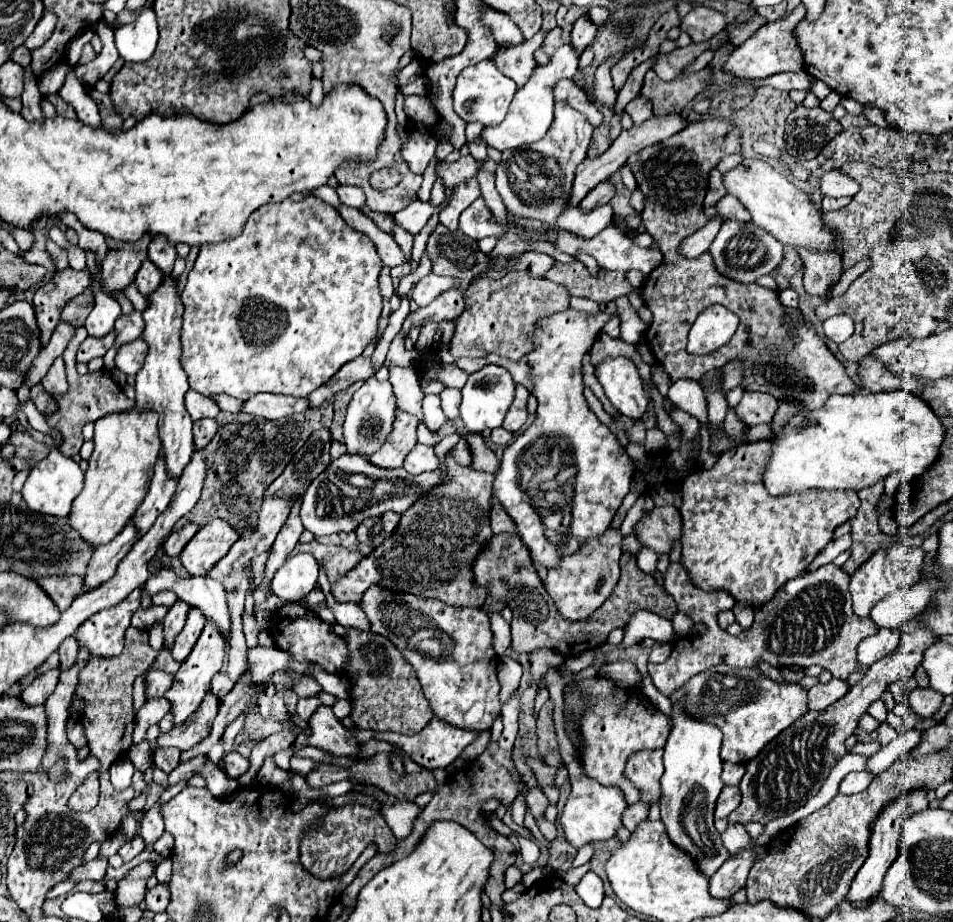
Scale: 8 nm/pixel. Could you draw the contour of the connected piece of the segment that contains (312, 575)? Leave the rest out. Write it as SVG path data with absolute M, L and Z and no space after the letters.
M312 554L290 556L272 578L272 594L284 602L296 602L314 590L318 582L318 562Z

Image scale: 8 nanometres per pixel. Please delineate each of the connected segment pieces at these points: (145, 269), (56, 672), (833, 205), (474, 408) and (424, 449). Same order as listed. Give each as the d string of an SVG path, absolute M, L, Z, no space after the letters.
M148 258L142 262L140 272L136 272L136 280L134 284L138 286L138 290L148 296L150 292L154 292L158 288L158 284L162 282L162 272L160 268L156 268L156 264L152 264Z
M60 666L38 674L32 680L32 684L22 692L22 700L26 704L44 704L46 698L54 692L54 688L58 684L58 676L60 676Z
M846 196L846 198L823 198L822 200L822 210L824 212L830 212L830 210L838 210L842 206L846 206L852 198Z
M486 364L482 370L474 372L466 386L462 388L462 404L460 404L460 418L470 432L482 432L484 428L498 428L504 422L504 416L514 400L514 380L510 372L502 366Z
M416 444L412 448L412 452L408 452L408 456L404 458L404 468L406 472L410 472L412 476L422 474L422 472L430 472L438 466L438 458L434 454L432 446L424 446L424 444Z

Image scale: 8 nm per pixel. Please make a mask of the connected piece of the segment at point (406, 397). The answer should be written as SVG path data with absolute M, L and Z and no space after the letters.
M388 366L392 376L390 376L390 384L394 386L394 394L396 394L396 404L400 410L412 412L420 418L422 422L422 390L418 384L418 374L414 368L398 368L398 366Z

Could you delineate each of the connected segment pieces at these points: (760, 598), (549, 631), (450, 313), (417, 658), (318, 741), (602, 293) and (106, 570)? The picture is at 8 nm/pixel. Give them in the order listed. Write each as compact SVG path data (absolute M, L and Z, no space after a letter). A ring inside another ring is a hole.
M768 440L746 442L720 454L710 470L690 474L682 484L682 566L702 590L726 590L736 602L760 606L768 602L780 586L806 572L814 556L832 540L836 526L852 520L860 506L856 492L800 492L800 496L768 496L764 488L764 468L772 444Z
M510 532L494 534L492 540L488 540L484 550L480 550L476 560L472 562L474 584L482 586L492 600L504 602L514 614L514 622L511 624L512 648L516 652L550 648L566 656L576 656L604 644L610 630L616 626L624 628L624 624L636 610L652 610L668 620L674 616L676 602L672 600L672 596L668 596L664 588L650 574L644 574L636 566L636 560L632 556L622 554L620 568L622 568L622 576L616 588L612 590L612 596L608 596L608 600L588 620L570 622L564 620L556 610L556 606L552 604L552 598L548 596L530 560L528 548L524 546L518 534L510 534Z
M452 288L434 298L428 306L418 308L416 312L410 312L402 324L401 331L405 336L414 326L424 326L426 322L440 322L446 318L458 318L464 310L464 300L462 300L462 290Z
M372 584L358 604L370 622L370 630L392 640L392 644L400 648L404 660L416 668L416 676L434 716L458 728L490 730L492 722L500 714L500 684L496 680L498 658L492 646L494 634L484 610L456 608L434 598L412 596L410 592L388 592L388 588L380 588L380 584ZM422 628L440 628L446 634L446 646L418 646L418 642L412 642L416 632ZM476 702L486 704L484 716L480 722L466 726L464 714Z
M320 706L308 720L312 736L308 738L308 744L318 746L322 750L328 750L336 756L356 756L358 754L358 742L350 732L340 724L340 720L332 714L330 706Z
M582 262L574 264L556 264L548 276L554 282L560 282L568 288L572 296L584 296L596 302L616 300L620 294L628 294L632 290L624 272L602 272L592 276Z
M130 520L124 526L124 530L120 532L120 536L112 538L112 542L108 542L108 544L102 544L100 548L96 548L96 552L88 564L88 572L84 576L86 590L92 590L92 588L100 586L102 582L110 580L114 576L120 560L130 552L130 548L136 542L138 542L136 528L132 528L132 520Z

